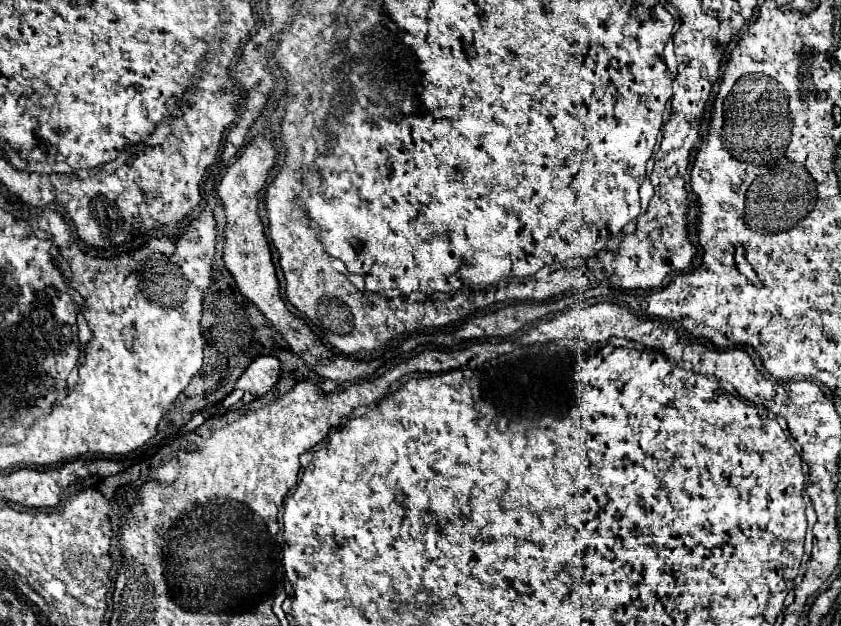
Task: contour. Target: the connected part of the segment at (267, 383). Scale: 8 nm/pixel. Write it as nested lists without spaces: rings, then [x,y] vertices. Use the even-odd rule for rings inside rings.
[[[255,358],[243,376],[237,380],[237,386],[245,392],[243,404],[253,402],[255,398],[261,398],[267,394],[279,380],[281,374],[281,362],[277,358]]]

